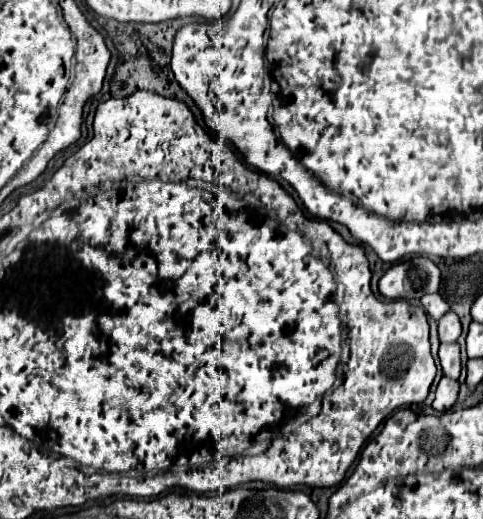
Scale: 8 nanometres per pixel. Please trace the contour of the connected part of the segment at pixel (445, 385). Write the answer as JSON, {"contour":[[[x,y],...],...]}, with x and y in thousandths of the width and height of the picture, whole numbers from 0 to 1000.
{"contour":[[[917,724],[905,751],[901,751],[901,771],[892,778],[896,790],[901,794],[925,794],[942,778],[946,759],[950,759],[950,736]]]}

